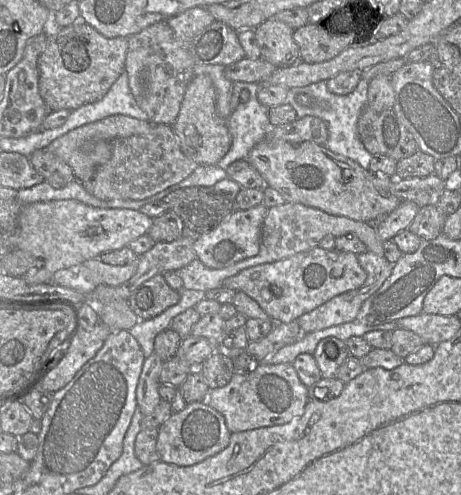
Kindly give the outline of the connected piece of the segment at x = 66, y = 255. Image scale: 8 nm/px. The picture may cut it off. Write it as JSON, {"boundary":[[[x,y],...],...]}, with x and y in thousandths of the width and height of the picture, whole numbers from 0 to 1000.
{"boundary":[[[158,402],[50,412],[33,469],[33,501],[52,505],[80,523],[93,525],[91,539],[63,543],[50,562],[63,572],[111,572],[113,558],[126,545],[152,541],[195,523],[213,523],[230,509],[278,497],[284,487],[319,473],[330,453],[332,442],[304,424],[278,420],[223,422]]]}

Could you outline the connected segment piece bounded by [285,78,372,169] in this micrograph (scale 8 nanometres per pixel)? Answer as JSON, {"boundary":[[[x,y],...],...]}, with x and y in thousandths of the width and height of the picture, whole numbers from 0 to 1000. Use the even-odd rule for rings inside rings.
{"boundary":[[[783,158],[772,178],[757,190],[731,192],[716,186],[707,164],[694,164],[666,174],[631,178],[623,182],[620,210],[629,210],[642,226],[644,238],[681,234],[698,240],[711,261],[711,281],[705,297],[729,311],[738,311],[774,327],[790,341],[800,341],[807,311],[794,303],[783,287],[777,265],[777,240],[796,214],[798,204],[798,166]],[[649,190],[666,190],[675,196],[672,214],[649,212],[642,196]]]}

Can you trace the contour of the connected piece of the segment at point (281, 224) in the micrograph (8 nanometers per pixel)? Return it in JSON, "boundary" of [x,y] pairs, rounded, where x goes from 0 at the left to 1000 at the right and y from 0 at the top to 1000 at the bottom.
{"boundary":[[[633,408],[581,420],[566,461],[566,495],[579,503],[592,525],[601,527],[690,499],[707,475],[733,479],[753,471],[770,473],[794,495],[798,507],[833,517],[831,487],[820,479],[813,457],[803,451],[711,432],[688,420]]]}

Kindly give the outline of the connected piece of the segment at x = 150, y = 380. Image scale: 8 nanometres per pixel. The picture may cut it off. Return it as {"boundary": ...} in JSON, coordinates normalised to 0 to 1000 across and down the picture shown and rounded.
{"boundary":[[[338,713],[315,723],[295,786],[297,820],[310,838],[325,836],[351,806],[343,786],[354,729]]]}

